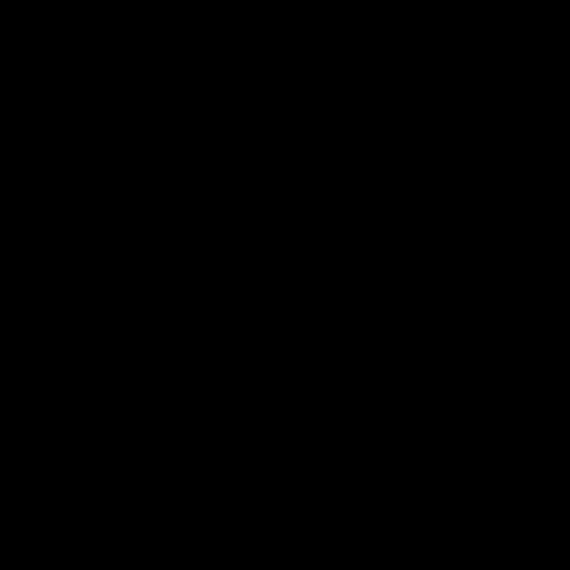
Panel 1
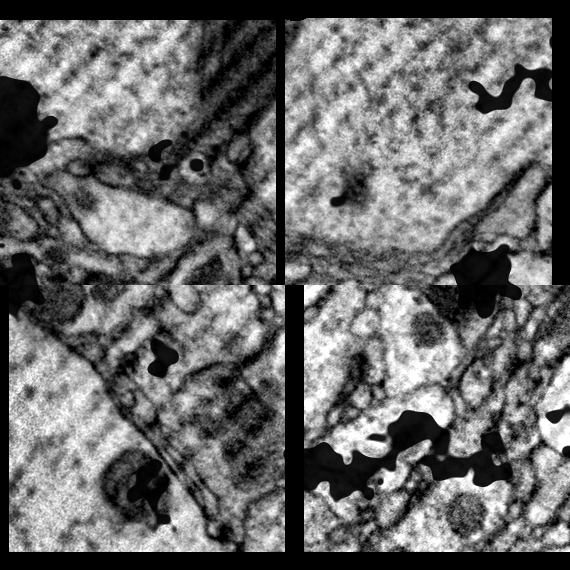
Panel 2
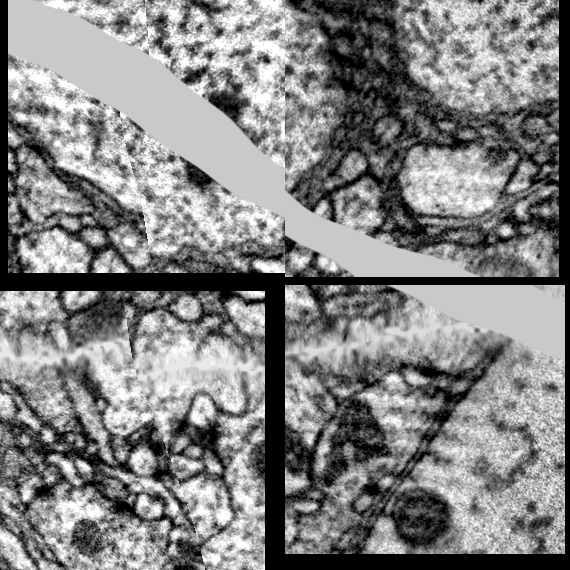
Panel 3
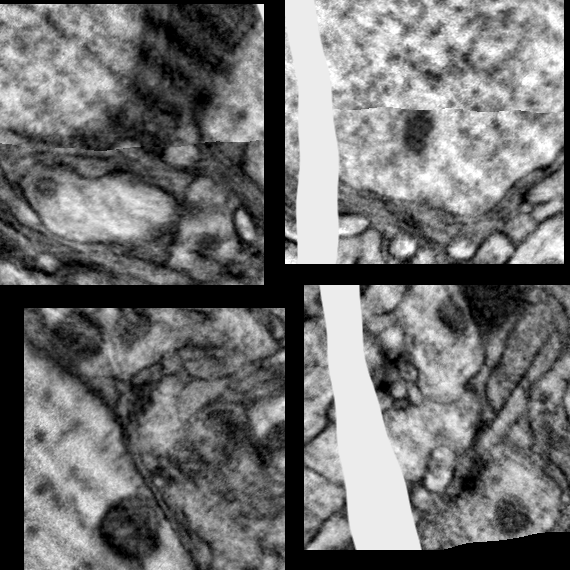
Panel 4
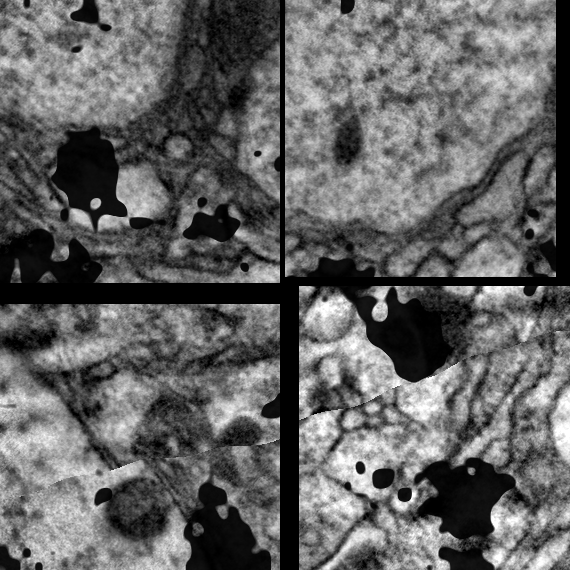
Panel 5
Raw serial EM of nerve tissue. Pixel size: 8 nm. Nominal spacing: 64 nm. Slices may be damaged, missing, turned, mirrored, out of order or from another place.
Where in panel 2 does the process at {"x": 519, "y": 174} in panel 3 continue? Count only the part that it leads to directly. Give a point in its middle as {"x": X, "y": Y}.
{"x": 69, "y": 231}

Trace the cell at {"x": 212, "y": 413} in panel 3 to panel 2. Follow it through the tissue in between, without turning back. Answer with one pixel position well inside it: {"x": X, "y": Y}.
{"x": 365, "y": 326}

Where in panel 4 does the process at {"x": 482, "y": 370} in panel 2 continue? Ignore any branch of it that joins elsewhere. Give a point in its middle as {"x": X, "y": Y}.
{"x": 496, "y": 395}

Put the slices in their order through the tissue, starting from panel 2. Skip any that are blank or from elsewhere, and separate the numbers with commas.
2, 4, 5, 3

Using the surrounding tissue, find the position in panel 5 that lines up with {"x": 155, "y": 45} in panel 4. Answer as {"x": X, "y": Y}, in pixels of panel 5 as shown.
{"x": 197, "y": 41}

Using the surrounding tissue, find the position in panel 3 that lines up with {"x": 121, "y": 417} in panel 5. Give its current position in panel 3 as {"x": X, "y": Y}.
{"x": 400, "y": 424}

